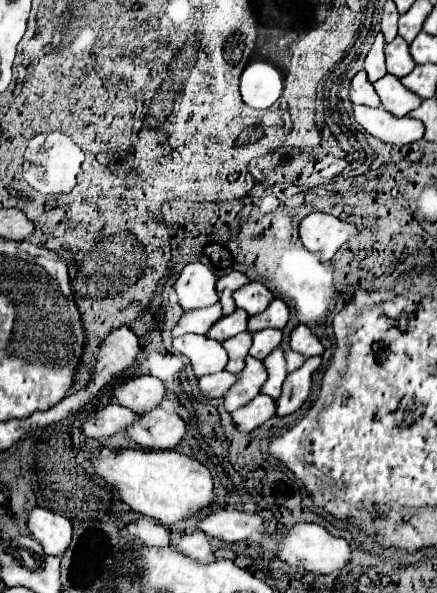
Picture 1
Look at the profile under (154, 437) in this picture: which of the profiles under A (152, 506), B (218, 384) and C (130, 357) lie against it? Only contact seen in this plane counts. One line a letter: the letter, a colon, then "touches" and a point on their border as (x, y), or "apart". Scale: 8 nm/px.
A: touches (155, 448)
B: apart
C: apart

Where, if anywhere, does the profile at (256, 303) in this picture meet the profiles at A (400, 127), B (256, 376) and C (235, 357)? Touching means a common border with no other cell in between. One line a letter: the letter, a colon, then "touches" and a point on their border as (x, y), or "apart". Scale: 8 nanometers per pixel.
A: apart
B: apart
C: apart

